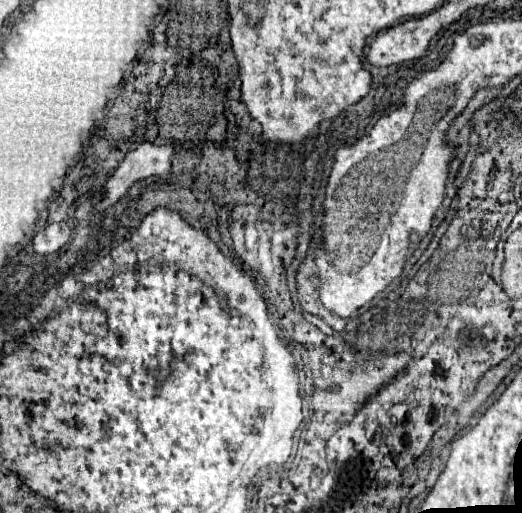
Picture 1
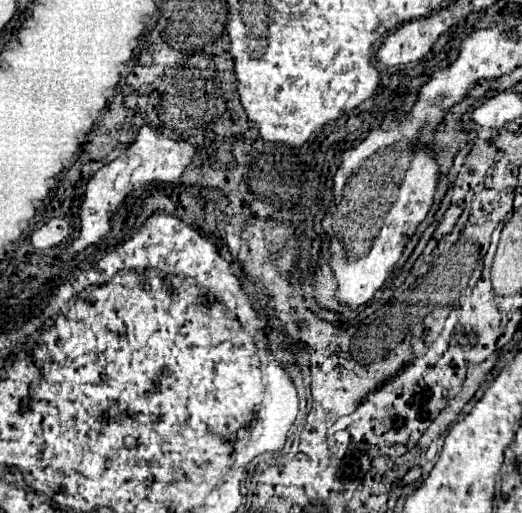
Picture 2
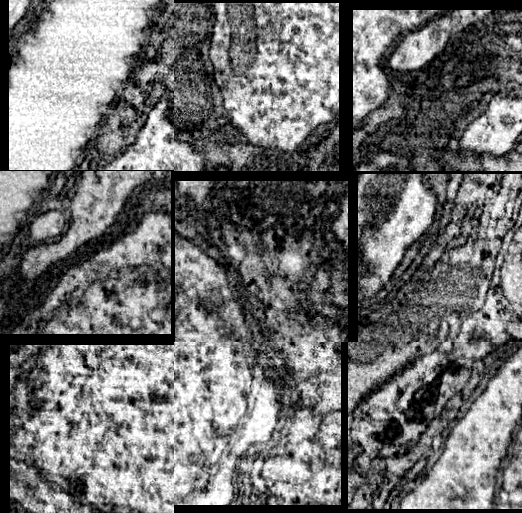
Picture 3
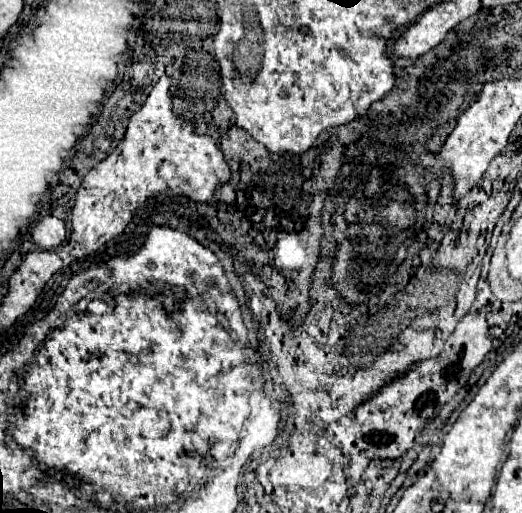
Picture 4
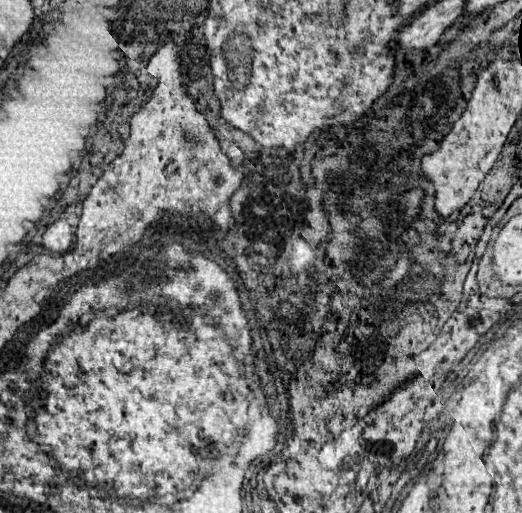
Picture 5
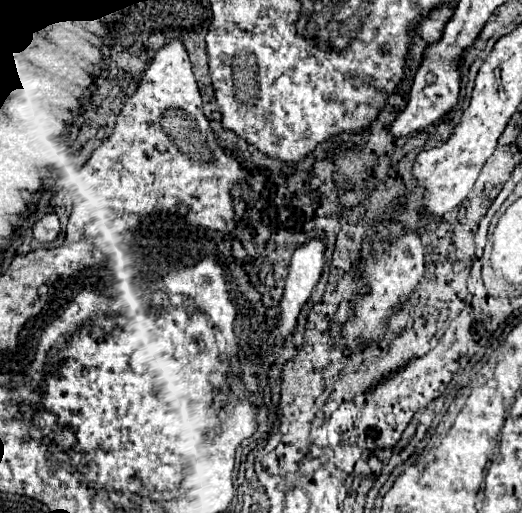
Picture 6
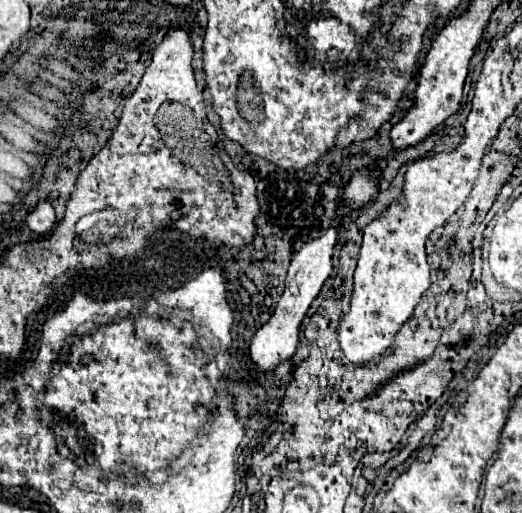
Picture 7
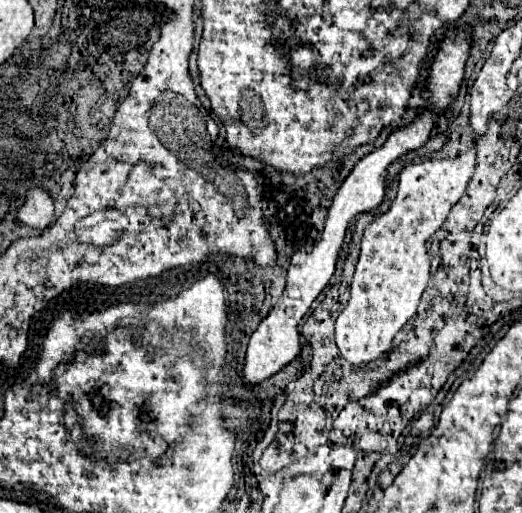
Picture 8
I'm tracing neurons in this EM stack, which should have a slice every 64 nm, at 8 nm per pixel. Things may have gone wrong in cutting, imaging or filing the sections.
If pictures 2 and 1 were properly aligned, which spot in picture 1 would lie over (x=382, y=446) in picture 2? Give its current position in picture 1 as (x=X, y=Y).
(x=384, y=454)

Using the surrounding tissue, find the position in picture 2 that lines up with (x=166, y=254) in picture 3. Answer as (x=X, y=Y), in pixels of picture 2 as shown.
(x=170, y=261)

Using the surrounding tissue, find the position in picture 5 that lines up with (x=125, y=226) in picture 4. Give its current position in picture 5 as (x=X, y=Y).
(x=133, y=236)

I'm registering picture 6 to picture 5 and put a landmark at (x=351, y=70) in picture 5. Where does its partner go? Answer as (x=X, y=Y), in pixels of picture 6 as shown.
(x=358, y=65)

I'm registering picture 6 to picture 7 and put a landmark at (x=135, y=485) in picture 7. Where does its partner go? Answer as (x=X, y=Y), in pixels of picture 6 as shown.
(x=137, y=490)

